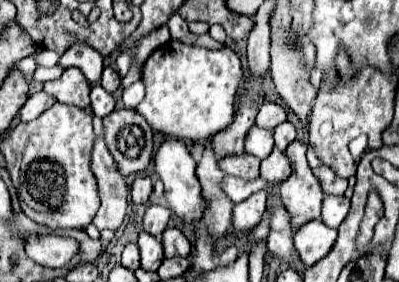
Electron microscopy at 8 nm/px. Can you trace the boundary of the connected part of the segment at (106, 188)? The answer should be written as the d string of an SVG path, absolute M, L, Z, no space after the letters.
M103 139L95 141L91 169L97 177L99 197L101 197L101 207L93 219L93 225L99 231L103 229L115 231L125 219L129 191L127 191L127 181L125 177L121 177L121 173L117 173L117 163L113 161L113 155L109 153Z

